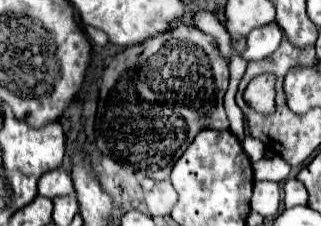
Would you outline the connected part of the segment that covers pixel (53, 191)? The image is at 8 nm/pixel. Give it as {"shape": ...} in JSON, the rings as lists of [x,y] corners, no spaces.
{"shape":[[[63,168],[49,170],[41,180],[39,180],[39,194],[47,198],[55,196],[65,196],[73,192],[73,182],[71,176]]]}

